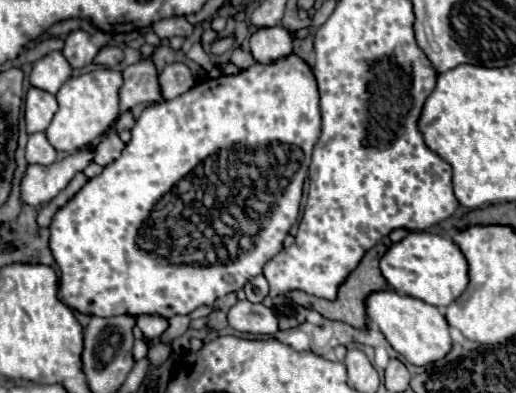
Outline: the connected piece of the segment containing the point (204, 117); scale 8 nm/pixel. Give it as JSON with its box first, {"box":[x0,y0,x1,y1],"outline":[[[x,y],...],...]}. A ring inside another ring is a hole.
{"box":[49,54,321,318],"outline":[[[295,54],[281,58],[273,64],[255,62],[247,70],[241,70],[235,76],[217,76],[197,82],[189,92],[177,96],[175,100],[165,100],[161,104],[147,106],[137,118],[131,140],[125,144],[121,156],[103,168],[103,172],[91,178],[53,218],[49,246],[61,270],[59,298],[71,308],[77,308],[83,314],[95,316],[117,316],[117,314],[159,314],[171,318],[175,314],[189,314],[203,304],[213,304],[217,298],[243,288],[243,284],[261,274],[263,266],[281,252],[283,240],[289,234],[291,226],[299,216],[301,206],[301,188],[307,176],[311,162],[311,150],[321,132],[321,114],[319,114],[319,96],[317,82],[309,66]],[[225,274],[235,278],[235,284],[223,280]]]}

